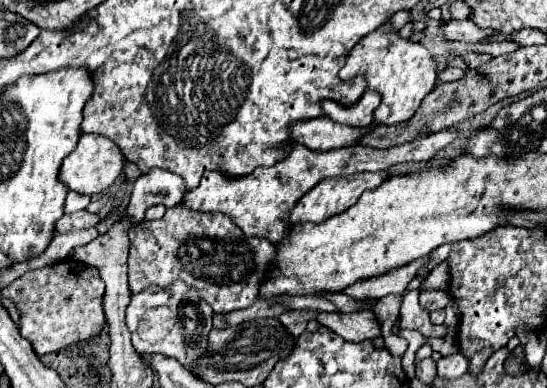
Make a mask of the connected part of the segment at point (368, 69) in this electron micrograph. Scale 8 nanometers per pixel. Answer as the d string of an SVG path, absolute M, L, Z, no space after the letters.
M386 22L362 38L346 56L346 62L340 70L342 80L350 80L356 74L364 74L368 88L376 90L382 96L382 104L374 110L374 120L378 124L400 124L414 116L422 98L434 88L438 66L434 56L422 44L400 38L390 22Z

